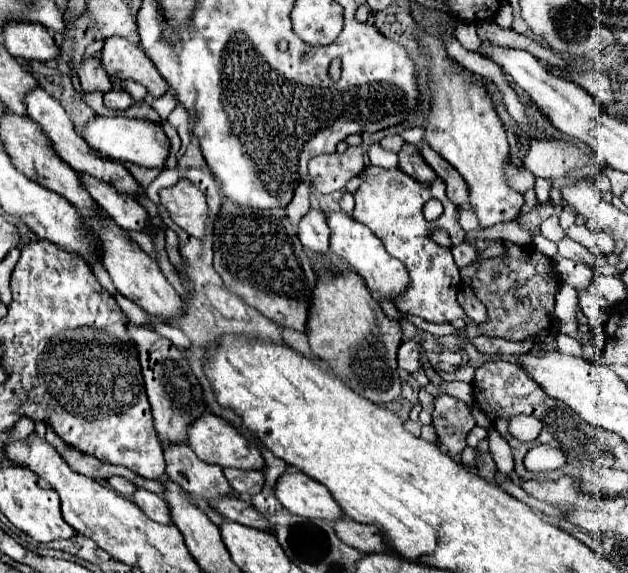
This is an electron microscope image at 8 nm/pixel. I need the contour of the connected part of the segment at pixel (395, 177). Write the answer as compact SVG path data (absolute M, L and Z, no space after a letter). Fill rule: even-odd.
M367 167L365 183L357 189L353 217L367 225L385 245L385 251L399 259L409 271L409 285L403 293L395 297L395 307L403 317L417 315L429 323L451 323L457 319L467 319L463 307L457 303L457 281L453 275L459 275L459 267L453 261L449 247L439 247L429 239L429 229L441 227L447 229L453 247L463 243L465 231L457 223L457 207L447 199L441 179L435 179L429 185L417 183L407 177L401 169L381 169ZM429 199L439 199L445 207L443 215L435 221L423 217L423 205Z

